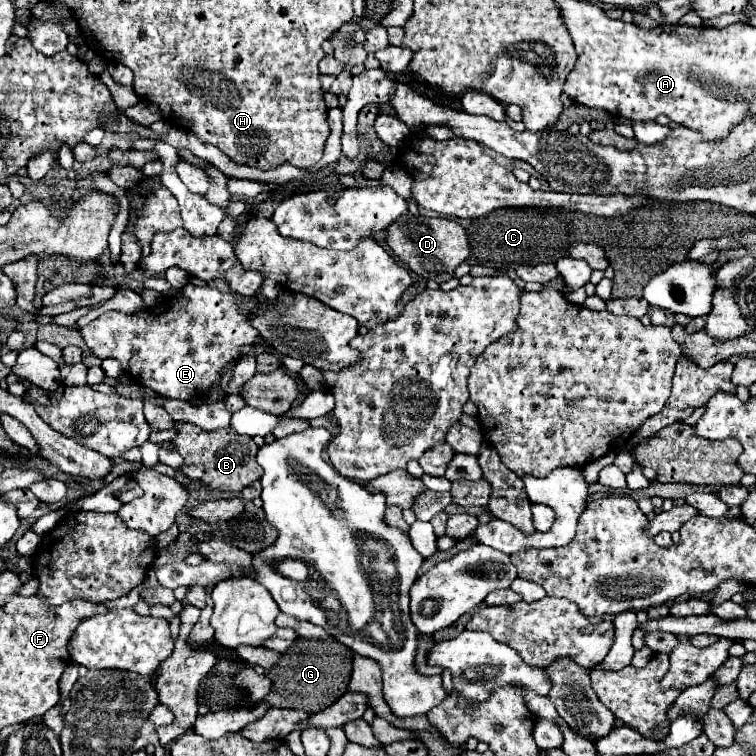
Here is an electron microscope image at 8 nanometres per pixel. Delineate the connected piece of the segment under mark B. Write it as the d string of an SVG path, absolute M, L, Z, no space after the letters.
M175 422L175 428L179 430L179 434L173 438L173 442L177 446L177 452L185 458L183 474L191 480L201 480L213 490L239 492L261 478L263 468L259 468L259 462L255 460L259 446L253 442L251 436L241 436L231 428L207 432L189 422Z

